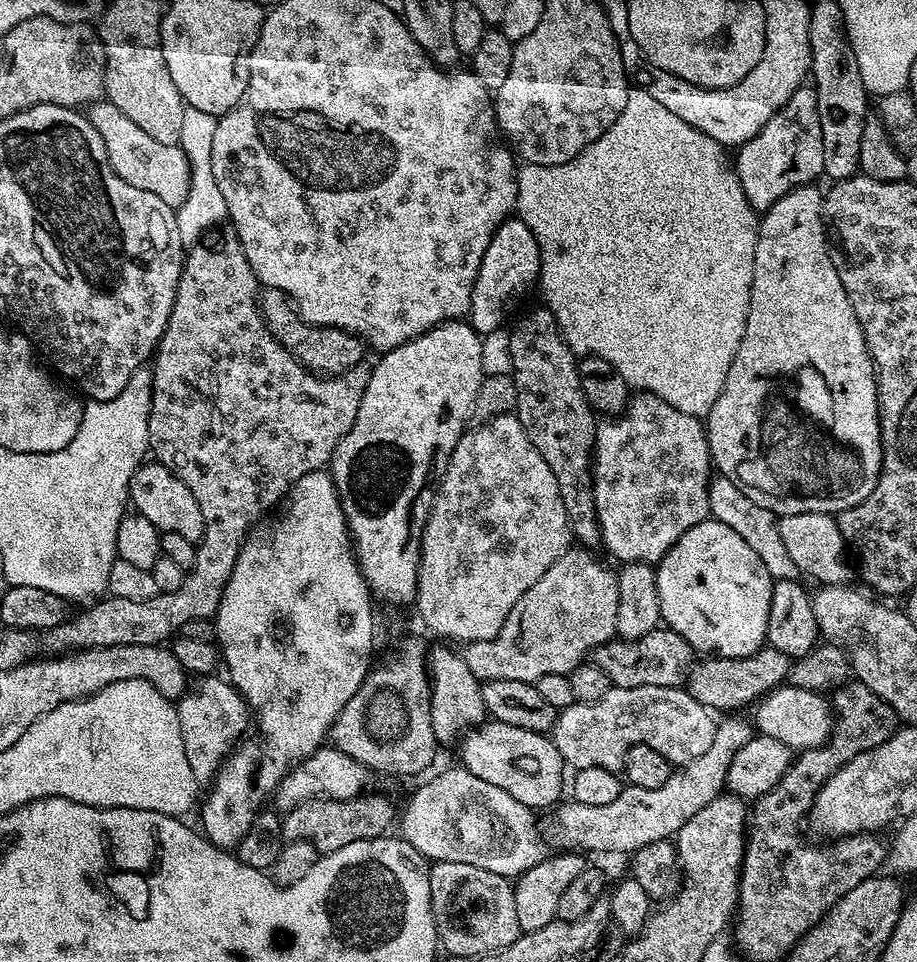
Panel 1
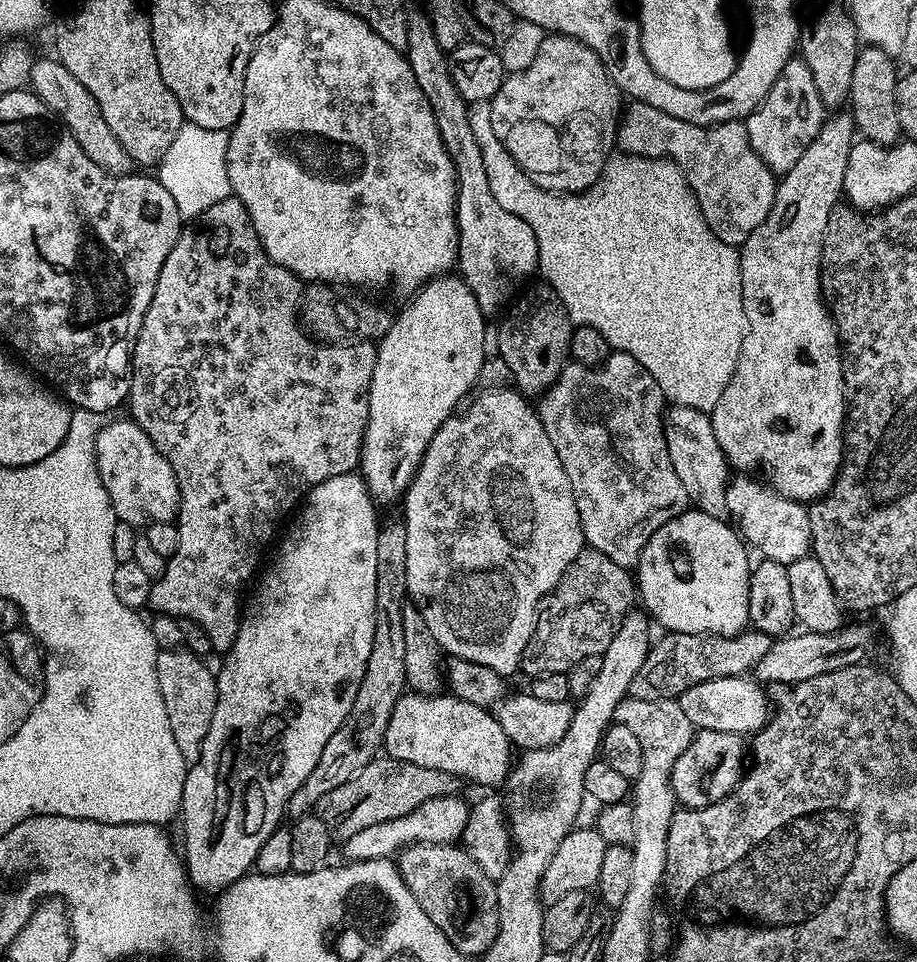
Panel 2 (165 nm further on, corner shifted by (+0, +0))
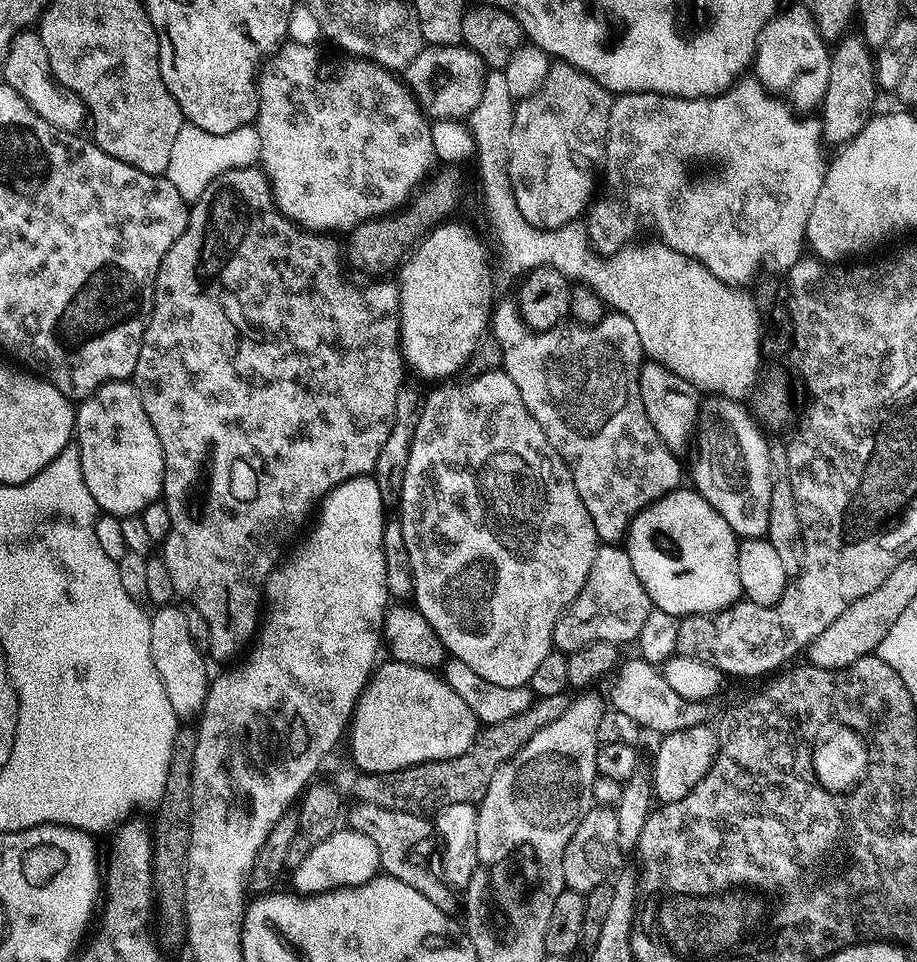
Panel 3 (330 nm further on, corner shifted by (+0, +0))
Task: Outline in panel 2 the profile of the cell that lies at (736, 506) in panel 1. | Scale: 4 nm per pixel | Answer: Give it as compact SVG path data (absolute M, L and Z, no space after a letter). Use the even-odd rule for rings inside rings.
M681 404L669 407L664 418L664 437L674 474L678 474L682 486L686 486L689 501L699 511L719 520L725 519L729 515L726 492L730 483L730 465L718 446L718 438L714 438L711 415Z

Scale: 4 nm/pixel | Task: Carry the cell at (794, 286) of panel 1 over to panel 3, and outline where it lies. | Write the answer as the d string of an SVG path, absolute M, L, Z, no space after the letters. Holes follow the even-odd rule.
M848 34L831 49L830 82L826 82L826 94L822 105L822 136L835 146L843 146L861 132L874 115L876 104L876 64L873 51L859 35Z

